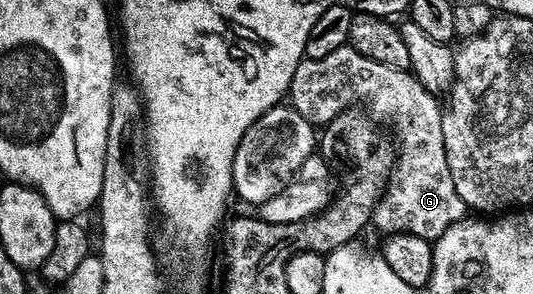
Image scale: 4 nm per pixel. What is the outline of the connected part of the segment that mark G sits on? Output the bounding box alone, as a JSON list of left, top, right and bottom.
[289,45,469,241]

